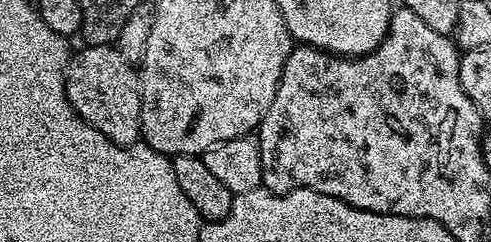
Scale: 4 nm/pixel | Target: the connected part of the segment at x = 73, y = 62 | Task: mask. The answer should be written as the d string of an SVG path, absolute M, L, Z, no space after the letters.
M86 45L72 55L65 70L67 100L91 128L103 132L115 144L134 145L141 138L141 76L138 67L118 52L116 45Z

